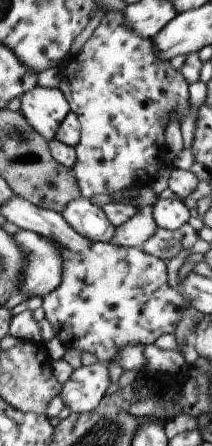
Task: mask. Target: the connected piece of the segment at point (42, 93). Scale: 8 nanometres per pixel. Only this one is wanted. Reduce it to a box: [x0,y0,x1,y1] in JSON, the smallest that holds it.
[20,85,69,141]

